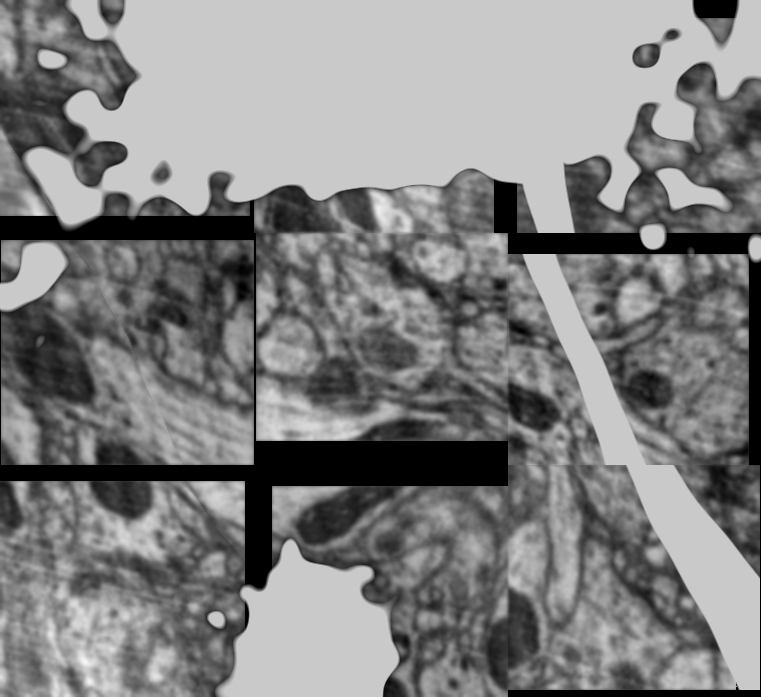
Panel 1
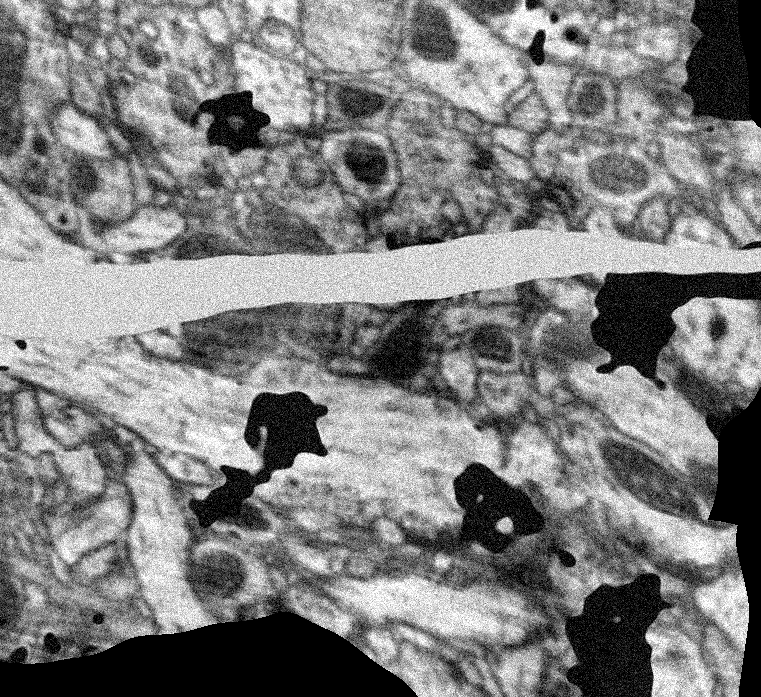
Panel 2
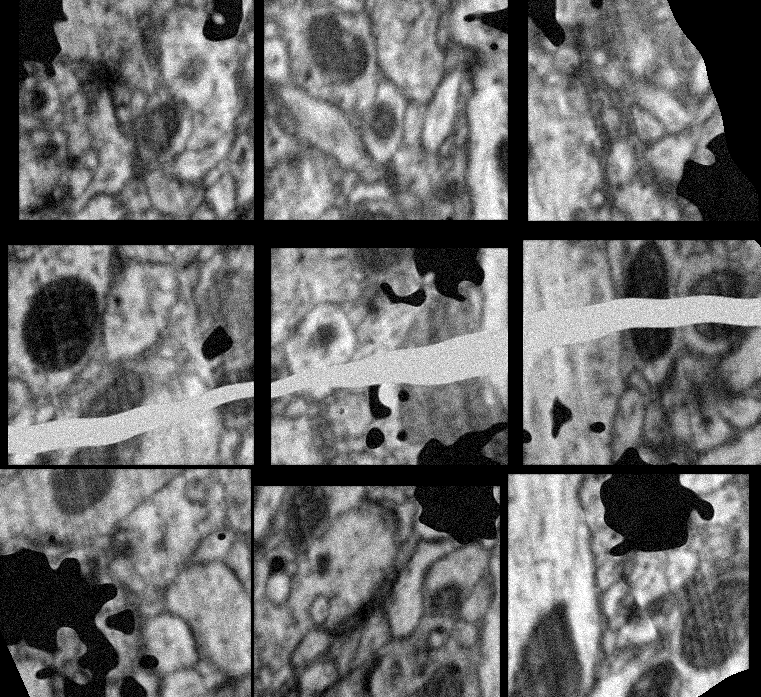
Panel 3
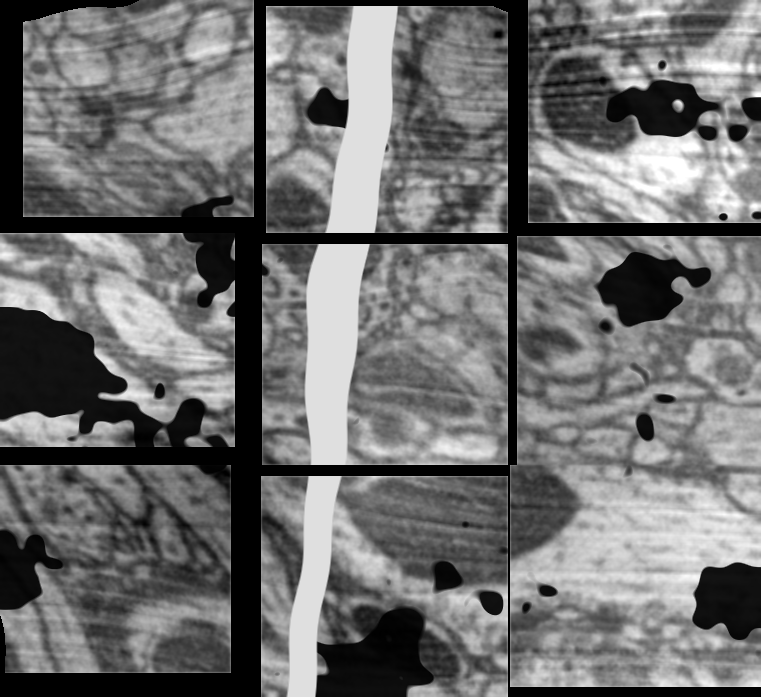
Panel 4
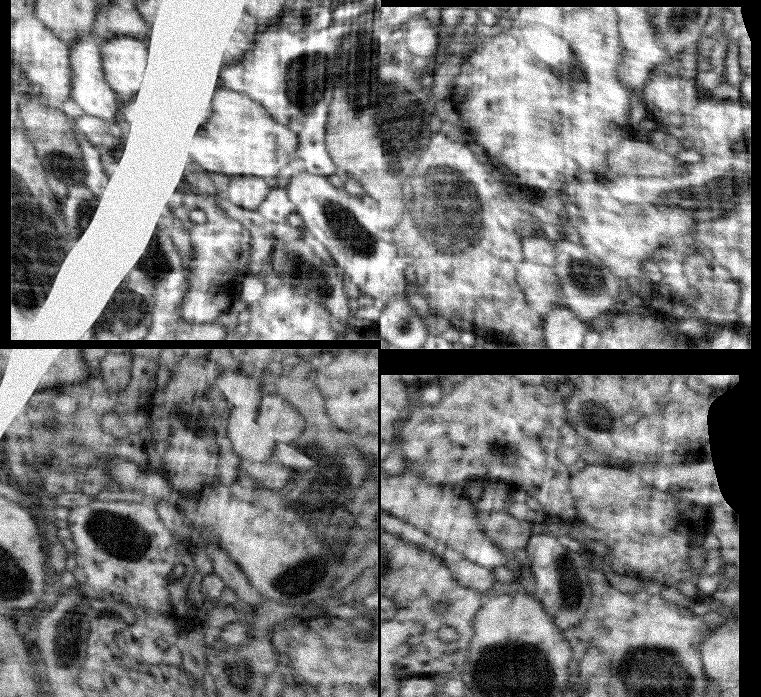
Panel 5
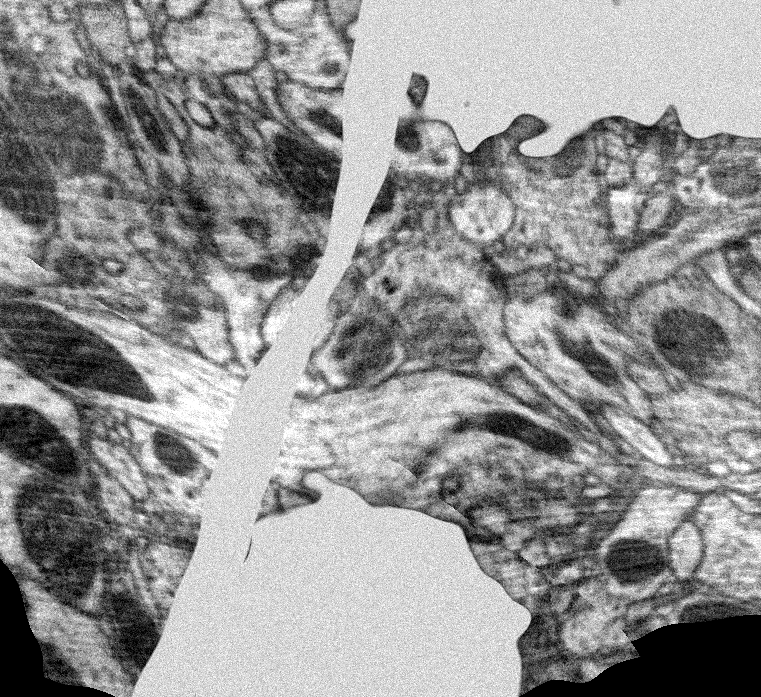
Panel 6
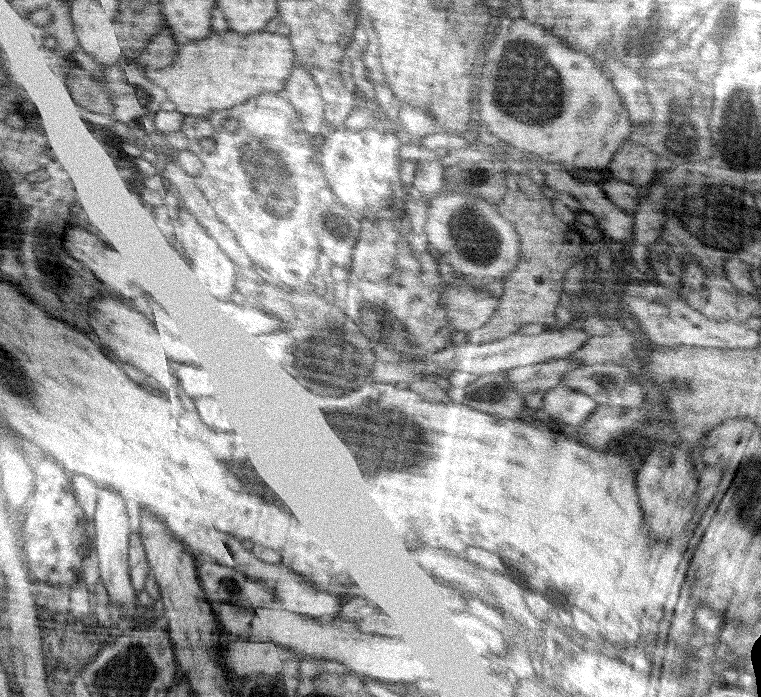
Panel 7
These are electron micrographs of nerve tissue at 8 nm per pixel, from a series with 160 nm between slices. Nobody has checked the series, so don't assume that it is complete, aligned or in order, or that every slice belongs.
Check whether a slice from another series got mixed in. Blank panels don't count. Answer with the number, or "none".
none

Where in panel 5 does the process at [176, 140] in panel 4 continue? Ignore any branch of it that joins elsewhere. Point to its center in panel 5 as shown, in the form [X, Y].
[245, 142]

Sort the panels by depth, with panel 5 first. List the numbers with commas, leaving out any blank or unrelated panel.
5, 1, 6, 3, 2, 7, 4

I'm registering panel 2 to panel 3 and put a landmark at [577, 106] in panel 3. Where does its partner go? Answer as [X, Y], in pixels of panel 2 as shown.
[415, 517]

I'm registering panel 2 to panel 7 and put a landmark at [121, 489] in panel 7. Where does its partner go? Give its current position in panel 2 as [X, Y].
[32, 372]

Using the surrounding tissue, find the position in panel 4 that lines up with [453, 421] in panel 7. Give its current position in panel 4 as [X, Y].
[560, 475]

